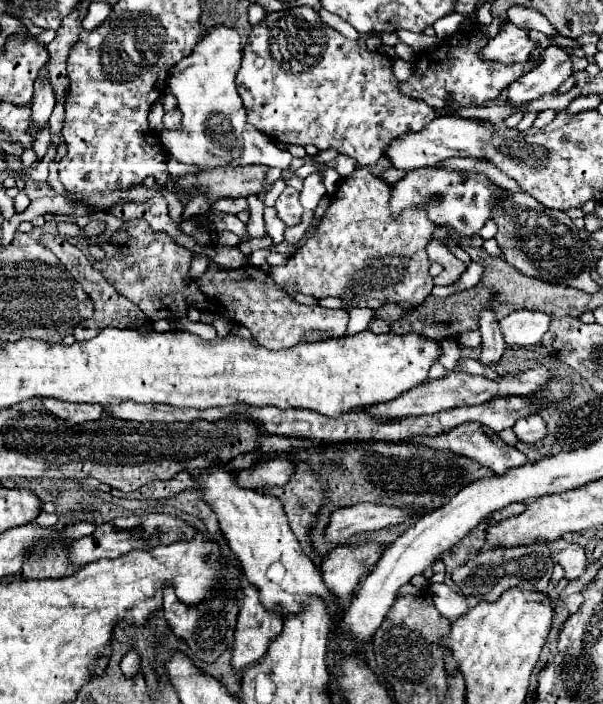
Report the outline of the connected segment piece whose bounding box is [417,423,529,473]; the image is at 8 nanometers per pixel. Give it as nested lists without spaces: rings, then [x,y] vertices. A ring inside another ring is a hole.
[[[465,423],[461,427],[455,427],[453,431],[445,433],[445,435],[439,435],[439,437],[425,437],[425,439],[417,439],[419,443],[425,443],[427,447],[433,447],[433,449],[441,449],[441,451],[453,451],[457,455],[465,455],[469,459],[475,459],[479,461],[481,465],[489,467],[491,471],[495,473],[501,473],[501,471],[507,471],[509,467],[519,467],[519,465],[525,465],[529,463],[529,459],[517,451],[513,445],[505,443],[497,431],[493,429],[487,429],[485,425],[481,423]]]

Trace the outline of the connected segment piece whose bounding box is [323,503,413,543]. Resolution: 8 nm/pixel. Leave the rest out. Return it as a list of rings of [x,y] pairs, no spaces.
[[[357,503],[351,507],[341,507],[331,513],[323,539],[339,543],[357,533],[377,531],[401,523],[411,511],[413,509],[395,509],[377,503]]]

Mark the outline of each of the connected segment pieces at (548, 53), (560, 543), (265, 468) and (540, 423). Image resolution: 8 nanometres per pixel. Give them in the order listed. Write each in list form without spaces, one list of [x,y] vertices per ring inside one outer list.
[[[551,43],[541,51],[541,63],[511,83],[507,99],[511,103],[527,103],[531,99],[537,99],[545,93],[555,93],[565,79],[573,75],[573,59],[571,55],[559,47],[557,43]]]
[[[557,539],[553,543],[547,543],[551,547],[551,555],[555,563],[561,563],[565,569],[565,577],[569,581],[581,577],[587,571],[587,555],[585,549],[577,543],[569,543],[567,539]]]
[[[273,457],[263,465],[253,465],[251,469],[239,471],[239,485],[259,489],[263,485],[285,485],[293,473],[289,459]]]
[[[527,415],[515,423],[513,431],[523,443],[539,443],[545,439],[547,427],[541,415]]]

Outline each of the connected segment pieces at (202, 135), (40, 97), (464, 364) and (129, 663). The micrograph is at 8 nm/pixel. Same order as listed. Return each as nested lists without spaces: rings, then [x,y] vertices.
[[[217,25],[205,37],[199,39],[199,43],[195,45],[195,53],[189,55],[187,59],[183,59],[171,71],[171,75],[167,79],[167,87],[169,87],[171,95],[177,99],[177,109],[183,113],[183,125],[179,130],[163,128],[159,137],[166,151],[169,151],[171,157],[177,159],[179,163],[195,165],[199,169],[221,167],[227,163],[235,163],[235,165],[263,164],[279,169],[287,169],[290,166],[293,156],[288,151],[278,149],[273,139],[247,123],[243,101],[235,87],[235,75],[239,71],[239,65],[241,65],[241,37],[239,37],[239,33],[227,25]]]
[[[41,69],[41,75],[35,79],[35,91],[33,99],[29,103],[31,109],[31,121],[29,121],[29,135],[35,139],[37,133],[47,125],[51,111],[55,107],[55,95],[47,81],[47,71]]]
[[[466,359],[462,361],[456,368],[456,370],[471,373],[473,375],[482,375],[488,379],[494,380],[497,378],[497,373],[489,367],[481,365],[476,359]]]
[[[129,651],[123,659],[121,659],[121,671],[127,679],[133,679],[141,669],[141,659],[139,659],[139,653],[137,651]]]

